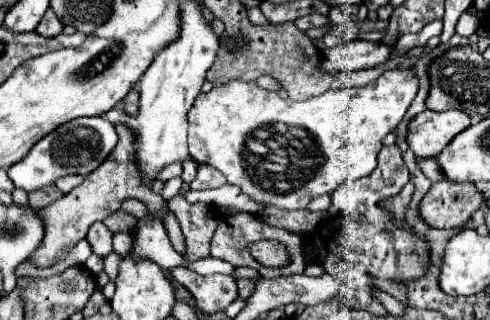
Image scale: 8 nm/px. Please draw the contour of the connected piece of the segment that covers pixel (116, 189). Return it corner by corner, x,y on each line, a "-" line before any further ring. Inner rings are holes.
118,123
114,127
118,131
118,145
114,147
112,155
108,155
108,159
104,159
104,163
96,171
92,171
78,187
74,187
70,193
66,193
56,203
52,203
48,207
42,207
38,211
40,219
44,223
44,237
42,237
38,249
28,257
28,261
34,263
36,267
48,267
48,265
54,265
56,261
62,261
72,251
72,247
80,239
86,237
88,227
92,223
104,221
108,215
118,211
122,201
128,199
128,197
140,199
154,217
162,219
164,229
166,229
174,249
178,253
184,251
184,235
180,231
176,215
166,207
166,201
158,193
152,193
148,187
144,187
144,183
140,179
142,173
140,173
140,167
138,167
136,157
134,157
134,137
132,137
134,133
132,133
132,129
126,127
124,123

